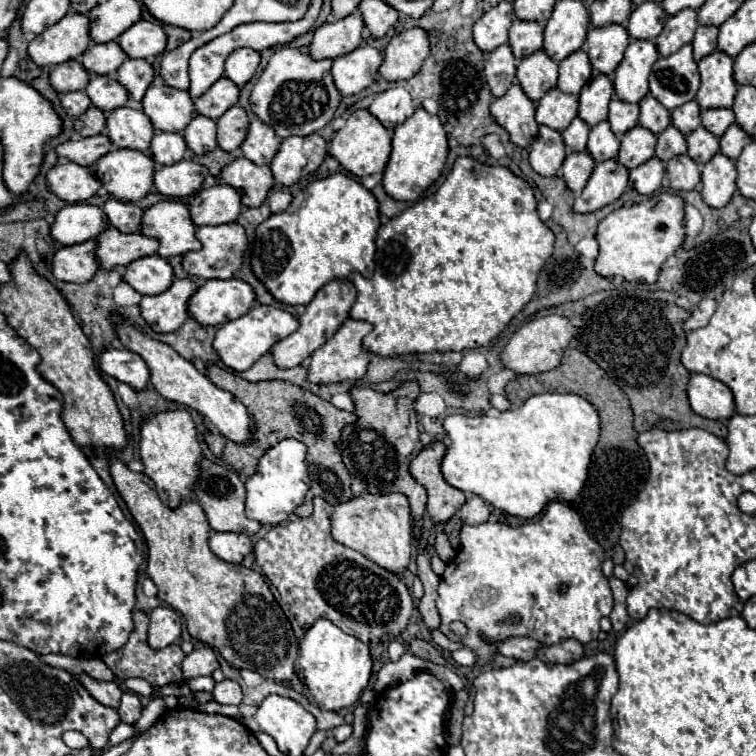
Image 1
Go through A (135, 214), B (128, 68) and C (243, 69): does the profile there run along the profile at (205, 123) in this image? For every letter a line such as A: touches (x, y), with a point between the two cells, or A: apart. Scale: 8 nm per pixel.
A: apart
B: apart
C: apart

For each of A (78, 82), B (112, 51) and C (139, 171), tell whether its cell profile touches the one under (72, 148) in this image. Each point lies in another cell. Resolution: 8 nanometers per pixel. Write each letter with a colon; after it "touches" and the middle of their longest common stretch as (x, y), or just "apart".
A: apart
B: apart
C: touches (102, 156)

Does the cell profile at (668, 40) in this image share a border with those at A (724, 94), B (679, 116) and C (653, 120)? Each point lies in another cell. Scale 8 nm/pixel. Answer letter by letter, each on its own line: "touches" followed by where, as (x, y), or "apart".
A: apart
B: apart
C: apart

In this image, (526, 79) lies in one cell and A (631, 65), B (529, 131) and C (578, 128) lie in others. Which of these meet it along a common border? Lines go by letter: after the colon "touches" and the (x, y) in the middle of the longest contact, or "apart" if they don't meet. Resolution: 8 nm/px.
A: apart
B: touches (525, 93)
C: apart

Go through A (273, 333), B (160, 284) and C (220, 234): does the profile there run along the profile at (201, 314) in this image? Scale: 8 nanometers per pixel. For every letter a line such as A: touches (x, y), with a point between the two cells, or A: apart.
A: touches (237, 317)
B: apart
C: touches (220, 278)

